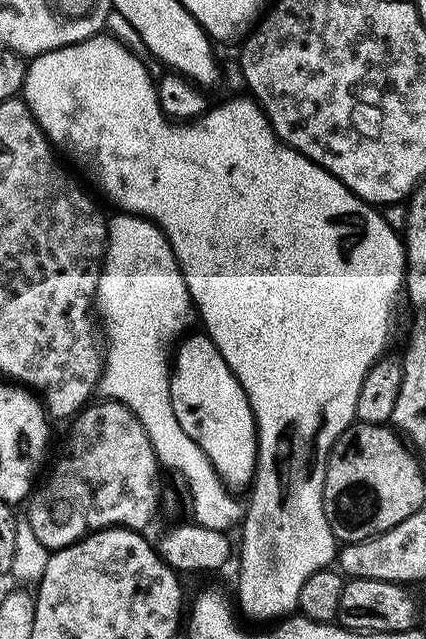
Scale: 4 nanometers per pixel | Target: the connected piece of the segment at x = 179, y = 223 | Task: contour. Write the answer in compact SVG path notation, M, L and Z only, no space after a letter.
M98 35L98 36L95 36L95 37L89 37L89 38L87 38L87 40L86 40L86 41L80 41L80 43L79 43L79 44L78 44L78 45L65 45L65 46L64 46L64 47L62 47L62 49L53 49L53 50L52 50L52 51L51 51L51 52L50 52L50 53L42 53L42 54L40 54L40 55L38 55L38 56L36 56L36 57L34 57L34 58L32 58L32 60L30 60L30 61L29 61L29 62L28 62L28 65L27 65L27 68L26 68L26 70L25 70L25 84L24 84L24 86L23 86L23 97L24 97L24 100L25 100L25 101L26 101L26 102L29 102L29 103L32 103L32 104L33 104L33 105L34 105L34 106L35 106L35 116L36 116L36 118L37 118L37 122L38 122L38 123L40 123L40 125L41 125L41 129L42 129L42 130L43 130L43 131L44 131L44 133L45 133L45 135L46 135L46 137L48 137L48 138L49 138L49 140L50 140L50 142L53 142L53 143L58 143L58 142L57 142L57 141L69 141L69 140L71 140L71 139L72 139L72 137L73 137L73 136L75 136L75 135L76 135L76 133L77 133L77 161L78 161L78 163L79 163L79 164L81 164L81 165L82 165L82 167L83 167L83 168L85 168L85 169L86 169L86 171L87 171L87 172L89 172L89 173L90 173L90 175L91 175L91 176L93 176L93 177L94 177L94 179L95 179L95 180L97 180L97 181L98 181L98 183L99 183L99 184L101 184L101 189L102 189L102 191L103 191L103 192L105 192L105 193L106 193L106 195L107 195L107 196L109 196L109 197L110 197L110 199L111 199L111 200L113 200L113 201L114 201L114 203L115 203L115 204L117 204L117 205L118 205L118 207L119 207L119 208L121 208L121 209L126 209L126 211L127 211L127 212L129 212L129 213L138 213L138 214L137 214L137 215L136 215L136 216L137 216L137 217L138 217L138 218L141 218L141 219L148 219L148 220L149 220L149 221L150 221L150 222L152 222L152 224L153 224L153 225L154 225L154 226L156 226L156 228L157 228L157 225L158 225L158 227L159 227L159 228L161 228L161 229L162 229L162 231L163 231L163 232L165 232L165 233L162 233L162 234L163 234L163 237L164 237L164 240L166 240L166 241L168 241L168 243L169 243L169 248L170 248L170 249L172 249L172 251L173 251L173 258L174 258L174 259L175 259L175 260L176 260L176 261L177 261L177 268L178 268L178 269L180 269L180 271L181 271L181 274L182 274L182 275L183 275L183 279L184 279L184 280L185 280L185 286L186 286L186 287L187 287L187 291L188 291L188 292L189 292L189 300L190 300L190 302L192 302L192 304L193 304L193 305L194 305L194 306L195 306L195 313L196 313L196 316L197 316L197 313L198 313L198 315L199 315L199 316L201 316L201 321L202 321L202 323L203 323L203 324L205 324L205 326L203 326L203 329L204 329L204 332L205 332L205 333L206 333L206 334L207 334L207 335L208 335L208 336L209 336L209 338L210 338L210 339L211 339L211 340L212 340L212 341L213 341L213 342L214 342L214 343L215 343L215 347L216 347L216 348L217 348L217 350L218 350L218 351L219 351L219 355L223 355L223 359L224 359L224 360L225 360L225 362L226 362L226 363L227 363L227 367L228 367L228 368L229 368L229 370L230 370L230 371L231 371L231 372L233 372L233 374L234 374L234 375L235 375L235 379L236 379L236 380L237 380L237 382L238 382L238 383L239 383L239 387L243 387L243 391L244 391L244 392L245 392L245 394L246 394L246 395L247 395L247 399L248 399L248 400L249 400L249 406L250 406L250 407L251 407L251 411L252 411L252 412L253 412L253 418L254 418L254 419L255 419L255 423L256 423L256 424L257 424L257 472L256 472L256 473L255 473L255 474L254 474L254 477L253 477L253 479L252 479L252 482L251 482L251 490L252 490L252 489L253 489L253 494L251 494L251 495L250 495L250 497L249 497L249 501L248 501L248 497L247 497L247 504L246 504L246 505L245 505L245 515L244 515L244 518L243 518L243 520L242 520L242 522L241 522L241 524L240 524L240 526L239 526L239 532L241 532L241 541L240 541L240 537L239 537L239 561L240 561L240 557L241 557L241 566L239 566L239 567L238 567L238 569L237 569L237 601L238 601L238 602L237 602L237 601L236 601L236 604L237 604L237 605L238 605L238 606L239 606L239 609L240 609L240 605L239 605L239 604L241 604L241 609L242 609L242 611L243 611L243 612L245 612L245 613L246 613L246 615L247 615L247 616L249 616L249 617L250 617L250 619L251 619L251 620L253 620L253 621L261 621L261 622L253 622L253 623L273 623L273 622L276 622L276 621L277 621L277 620L278 620L278 619L284 619L284 618L286 618L286 617L288 617L288 616L290 616L290 615L293 615L293 614L296 614L296 613L297 613L297 612L298 612L298 609L299 609L299 606L300 606L300 603L301 603L301 592L302 592L302 591L303 591L303 587L304 587L304 586L305 586L305 584L306 584L306 583L307 583L307 579L311 579L311 575L315 575L315 574L316 574L316 573L317 573L317 572L319 572L319 570L320 570L320 569L328 569L328 568L330 568L330 566L332 566L332 565L333 565L333 564L334 564L334 562L336 562L336 561L337 561L337 560L338 560L338 552L339 552L339 542L338 542L338 539L337 539L337 537L336 537L336 536L335 536L335 534L334 534L334 533L333 533L333 532L332 532L332 531L331 531L331 523L327 523L327 511L323 511L323 483L324 483L324 482L325 482L325 472L326 472L326 471L327 471L327 463L328 463L328 461L329 461L329 451L330 451L330 449L332 449L332 448L333 448L333 445L334 445L334 444L335 444L335 442L336 442L336 441L337 441L337 440L338 440L338 439L339 439L339 435L343 435L343 431L344 431L344 430L345 430L345 429L348 429L348 428L349 428L349 426L350 426L350 425L352 425L352 424L354 424L354 421L355 421L355 418L356 418L356 415L357 415L357 412L356 412L356 411L355 411L355 403L359 403L359 387L363 387L363 379L367 379L367 375L368 375L368 374L369 374L369 372L370 372L370 371L371 371L371 367L372 367L372 366L373 366L373 365L375 365L375 364L377 364L377 362L378 362L378 361L380 361L380 360L382 360L382 358L384 358L384 357L385 357L385 356L386 356L386 353L385 353L385 348L387 348L387 347L388 347L388 345L389 345L389 332L391 332L391 331L392 331L392 329L393 329L393 312L395 312L395 311L396 311L396 309L397 309L397 300L399 300L399 299L400 299L400 297L401 297L401 293L402 293L402 297L403 297L403 290L404 290L404 289L405 289L405 288L406 288L406 285L407 285L407 262L406 262L406 259L405 259L405 243L404 243L404 240L402 240L402 238L401 238L401 237L400 237L400 236L399 236L399 233L398 233L398 237L397 237L397 233L396 233L396 231L395 231L395 230L393 230L393 229L392 229L392 227L391 227L391 226L389 226L389 225L388 225L388 223L387 223L387 222L385 222L385 221L384 221L384 219L383 219L383 218L381 218L381 217L380 217L380 215L379 215L379 214L377 214L377 213L380 213L380 212L378 212L378 210L377 210L377 209L376 209L376 208L374 208L374 206L372 206L372 205L370 205L370 204L368 204L368 203L366 203L366 202L364 202L364 201L362 201L362 200L361 200L361 198L360 198L360 197L357 197L357 196L356 196L356 195L355 195L355 194L354 194L354 193L352 193L352 192L351 192L351 191L350 191L350 189L349 189L349 188L347 188L347 187L346 187L346 185L345 185L345 184L343 184L343 182L342 182L342 181L340 181L340 180L339 180L339 179L338 179L338 178L337 178L337 177L332 177L332 176L331 176L331 174L330 174L330 173L328 173L328 171L326 171L326 169L321 169L321 168L319 168L319 167L318 167L318 166L317 166L317 165L316 165L316 164L315 164L315 163L314 163L314 162L313 162L313 161L309 161L309 160L308 160L308 159L306 159L306 157L305 157L305 156L304 156L304 155L302 155L302 154L301 154L301 153L296 153L296 151L295 151L295 150L293 150L293 149L291 149L291 148L289 148L289 146L288 146L288 145L282 145L282 144L281 144L281 140L279 140L279 138L278 138L278 137L277 137L277 132L275 132L275 130L273 130L273 128L272 128L272 127L271 127L271 123L270 123L270 122L269 122L269 118L268 118L268 117L266 117L266 115L265 115L265 111L264 111L264 109L262 109L262 108L261 108L261 106L260 106L260 105L258 105L258 104L257 104L257 102L256 102L256 100L254 100L254 98L253 98L253 97L252 97L252 96L249 96L249 95L244 95L244 96L245 96L245 97L237 97L237 98L235 98L235 99L234 99L234 101L225 101L225 102L223 102L223 103L222 103L222 105L217 105L217 106L215 106L215 107L214 107L214 109L213 109L213 117L209 117L209 116L210 116L210 115L205 115L205 116L202 116L202 117L201 117L201 118L200 118L200 119L193 119L193 120L190 120L190 121L189 121L189 122L188 122L188 123L181 123L181 124L178 124L178 125L176 125L176 124L174 124L174 122L173 122L173 121L172 121L172 120L170 120L170 118L168 118L168 117L166 117L166 116L165 116L165 112L163 112L163 111L162 111L162 110L161 110L161 104L160 104L160 103L159 103L159 99L158 99L158 98L157 98L157 85L156 85L156 84L155 84L155 81L152 81L152 79L151 79L151 78L149 78L149 73L148 73L148 71L147 71L147 70L145 70L145 65L144 65L144 63L143 63L143 62L141 62L141 61L140 61L140 59L139 59L139 58L137 58L137 57L136 57L136 55L135 55L135 54L133 54L133 53L136 53L136 52L134 52L134 50L133 50L133 49L132 49L132 48L130 48L130 46L128 46L128 45L122 45L122 44L121 44L121 42L120 42L120 41L118 41L118 40L117 40L117 38L116 38L116 37L114 37L114 36L112 36L112 35Z

